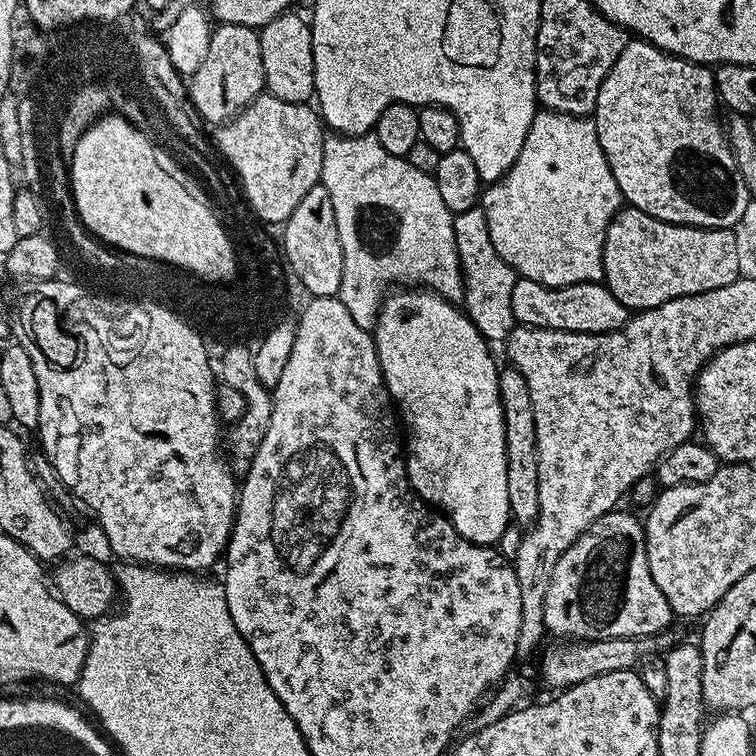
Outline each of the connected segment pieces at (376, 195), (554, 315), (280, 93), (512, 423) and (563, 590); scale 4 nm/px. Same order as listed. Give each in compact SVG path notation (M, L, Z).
M328 134L324 137L324 153L322 154L322 174L320 183L330 190L330 202L334 202L334 222L338 226L338 238L342 242L342 282L338 293L342 306L350 310L350 318L358 322L358 326L371 329L376 322L376 315L380 312L381 303L386 295L384 287L387 284L396 284L392 286L423 286L431 290L438 296L453 302L463 301L464 298L464 271L458 258L458 246L454 242L454 222L452 221L454 213L442 202L442 197L438 194L438 182L432 177L430 172L414 170L410 162L403 156L389 154L378 142L375 135L365 134L363 136L343 136L341 134Z
M518 278L514 282L514 295L510 298L510 306L514 306L517 325L563 332L612 332L622 327L630 315L629 308L622 306L622 302L618 302L618 298L614 298L614 294L610 294L607 286L600 282L551 288Z
M287 12L262 28L260 45L265 87L269 95L282 98L291 104L307 103L314 95L313 42L309 21Z
M508 366L501 371L498 382L502 418L506 430L506 498L510 498L509 517L527 530L538 518L538 446L534 430L534 406L530 402L530 386L517 368Z
M613 510L606 513L590 530L576 539L574 546L558 558L554 575L550 578L550 590L546 590L544 627L553 637L565 641L601 640L602 638L626 638L627 636L654 636L665 631L674 620L672 607L666 602L666 594L654 586L650 578L650 562L646 562L646 542L641 517L628 512Z

